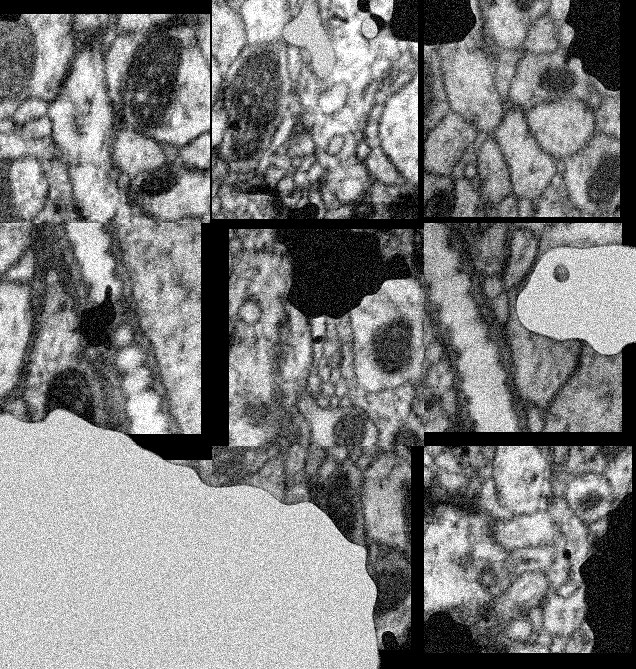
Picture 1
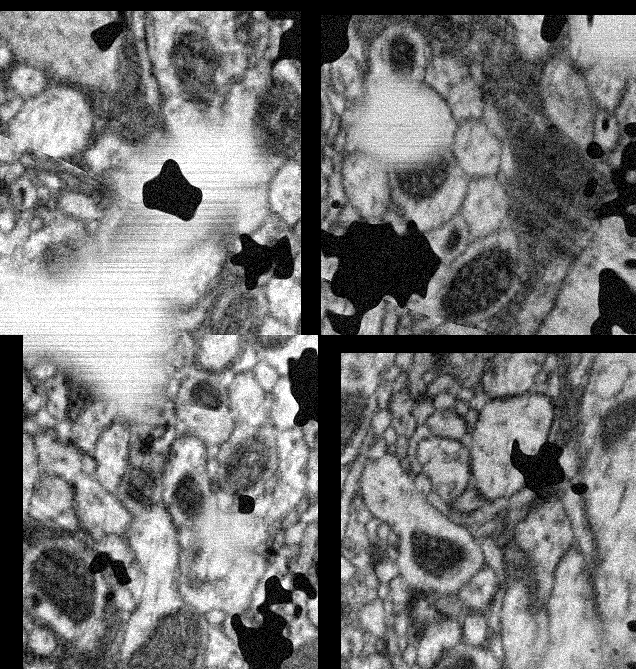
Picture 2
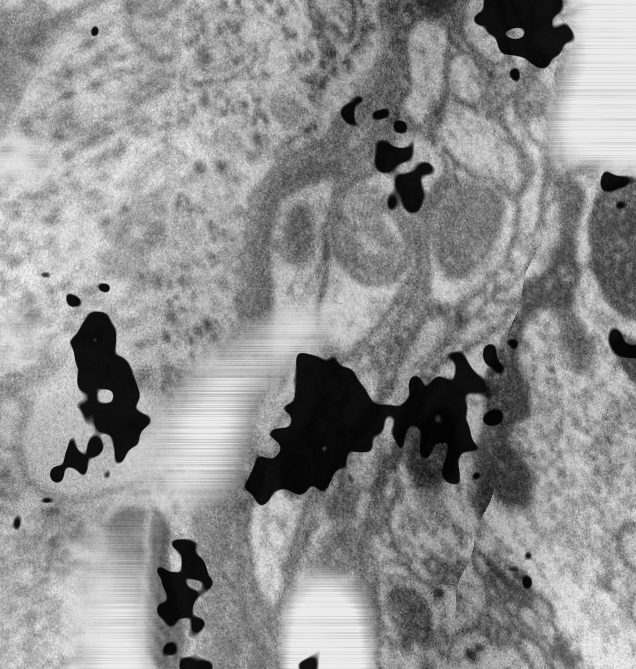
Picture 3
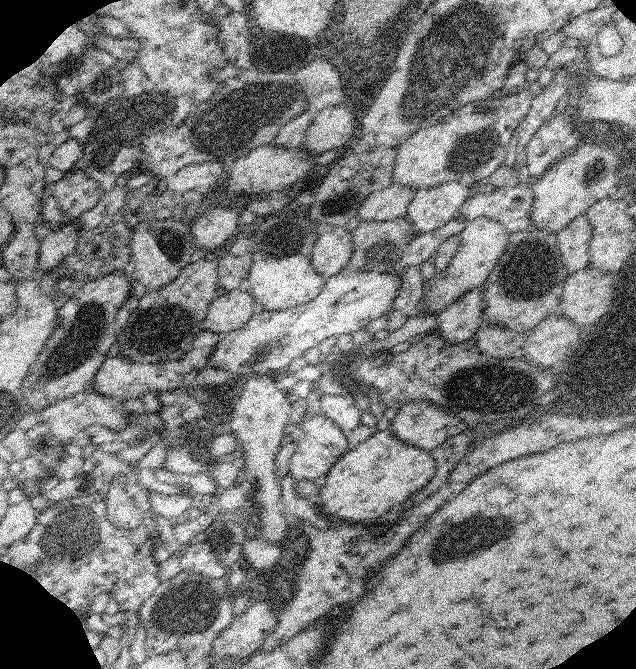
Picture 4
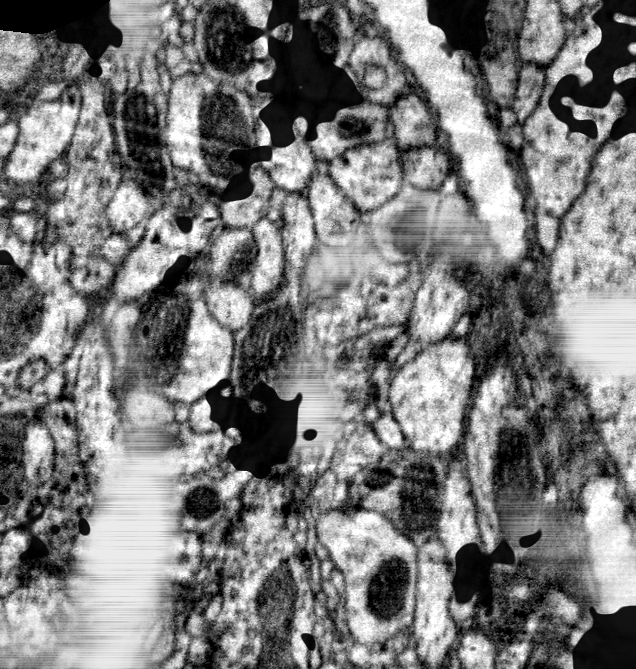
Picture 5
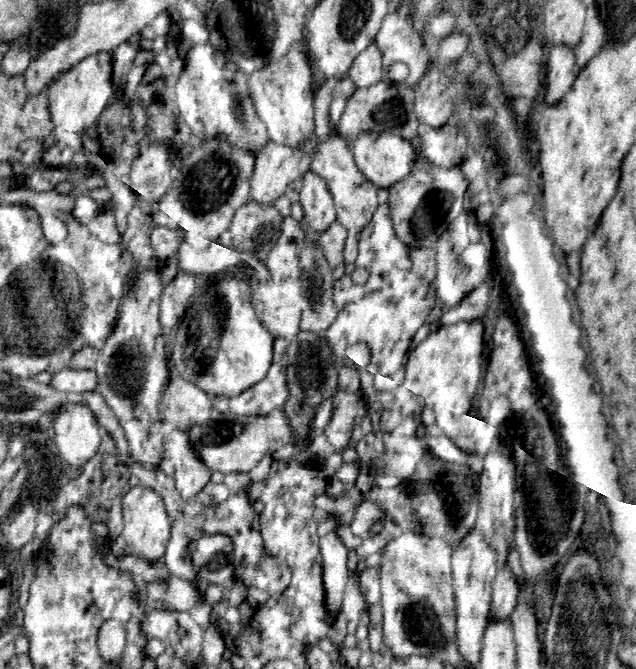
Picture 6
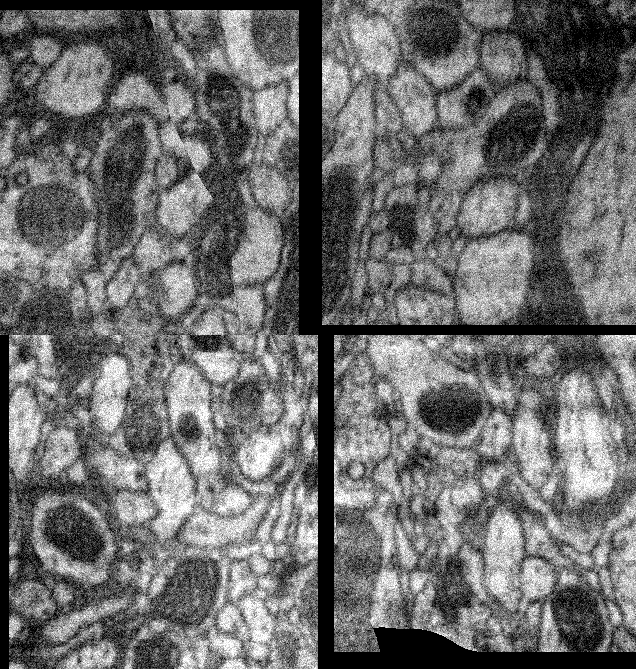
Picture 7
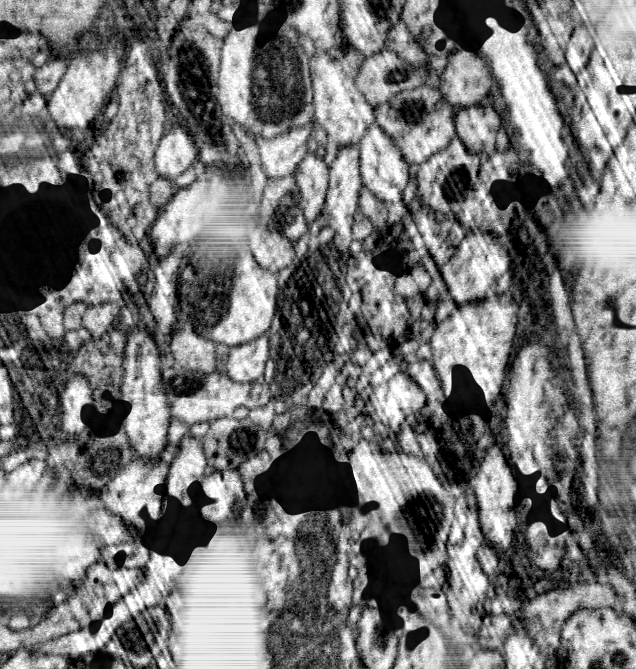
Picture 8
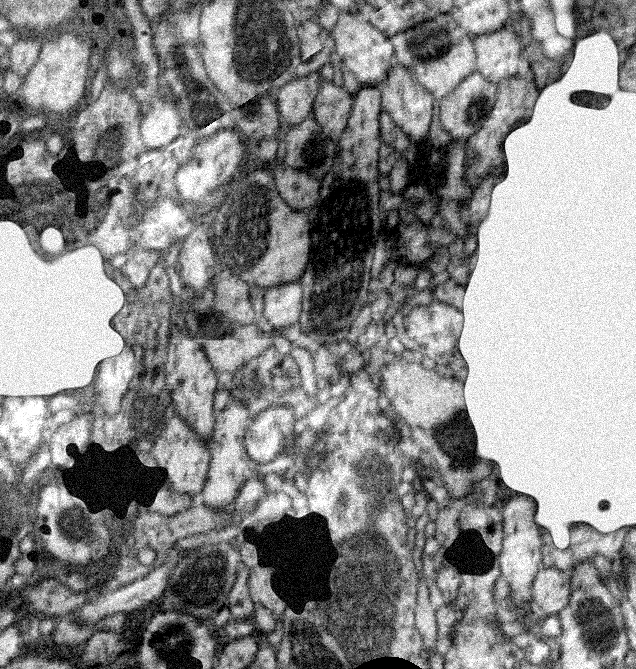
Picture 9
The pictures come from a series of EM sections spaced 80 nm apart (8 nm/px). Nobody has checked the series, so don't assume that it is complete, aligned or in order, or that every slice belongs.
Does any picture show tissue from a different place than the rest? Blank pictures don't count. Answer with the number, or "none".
3

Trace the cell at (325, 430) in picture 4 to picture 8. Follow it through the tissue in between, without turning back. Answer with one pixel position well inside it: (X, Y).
(394, 401)

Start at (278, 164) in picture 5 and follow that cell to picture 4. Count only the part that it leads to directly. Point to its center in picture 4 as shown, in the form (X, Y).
(483, 243)

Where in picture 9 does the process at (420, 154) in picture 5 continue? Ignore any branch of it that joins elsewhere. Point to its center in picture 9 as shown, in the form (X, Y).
(496, 56)

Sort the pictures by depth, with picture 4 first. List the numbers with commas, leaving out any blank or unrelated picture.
4, 2, 7, 9, 8, 5, 1, 6

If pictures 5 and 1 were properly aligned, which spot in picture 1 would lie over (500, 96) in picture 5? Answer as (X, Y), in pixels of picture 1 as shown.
(489, 271)

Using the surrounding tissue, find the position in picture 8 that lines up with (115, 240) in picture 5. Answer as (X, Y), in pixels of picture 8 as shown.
(162, 178)

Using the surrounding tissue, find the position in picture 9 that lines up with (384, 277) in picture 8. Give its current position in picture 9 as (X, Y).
(413, 203)

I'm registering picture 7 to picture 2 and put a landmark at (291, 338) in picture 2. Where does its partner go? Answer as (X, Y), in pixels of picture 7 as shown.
(239, 248)

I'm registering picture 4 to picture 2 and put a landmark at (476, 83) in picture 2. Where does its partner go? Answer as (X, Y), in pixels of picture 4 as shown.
(633, 238)

